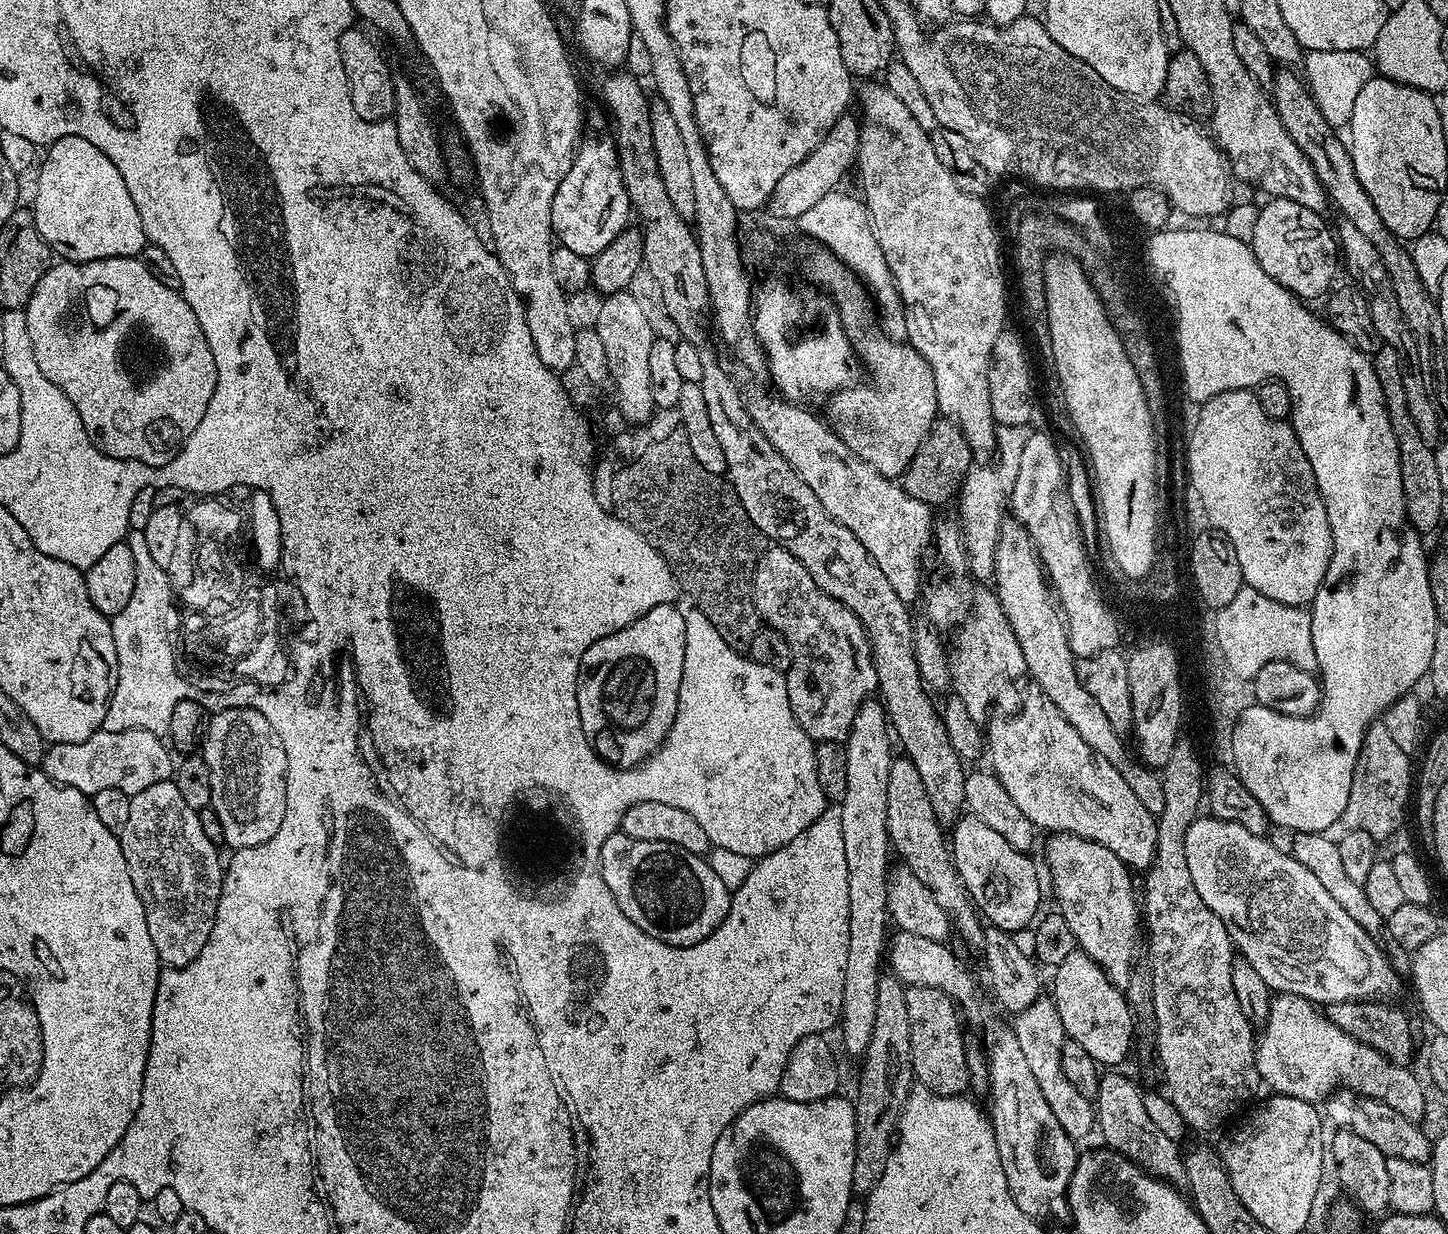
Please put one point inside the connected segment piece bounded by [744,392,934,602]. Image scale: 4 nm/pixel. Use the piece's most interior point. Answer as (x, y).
(896, 528)

